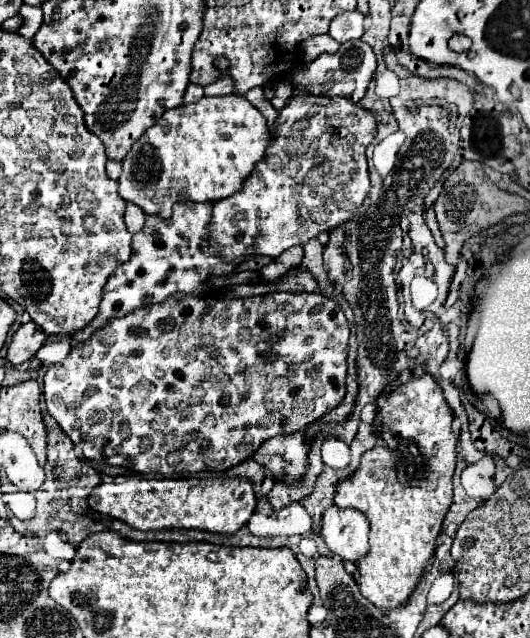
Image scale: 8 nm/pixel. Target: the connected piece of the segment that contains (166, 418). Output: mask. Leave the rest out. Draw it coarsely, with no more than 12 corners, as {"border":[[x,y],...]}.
{"border":[[317,293],[185,295],[47,371],[91,461],[225,471],[345,395]]}

